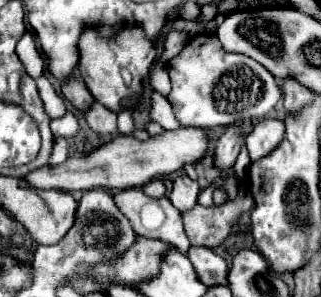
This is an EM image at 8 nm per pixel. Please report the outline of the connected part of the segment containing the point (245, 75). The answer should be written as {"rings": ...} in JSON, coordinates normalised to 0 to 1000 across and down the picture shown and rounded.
{"rings":[[[626,111],[589,131],[558,185],[526,205],[533,306],[520,340],[570,428],[701,428],[763,394],[819,394],[869,340],[869,286],[857,259],[782,192],[707,178],[670,111]]]}

